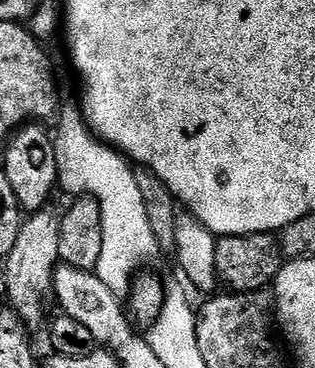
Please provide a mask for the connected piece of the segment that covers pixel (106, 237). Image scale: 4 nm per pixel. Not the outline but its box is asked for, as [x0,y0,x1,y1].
[53,101,157,295]

